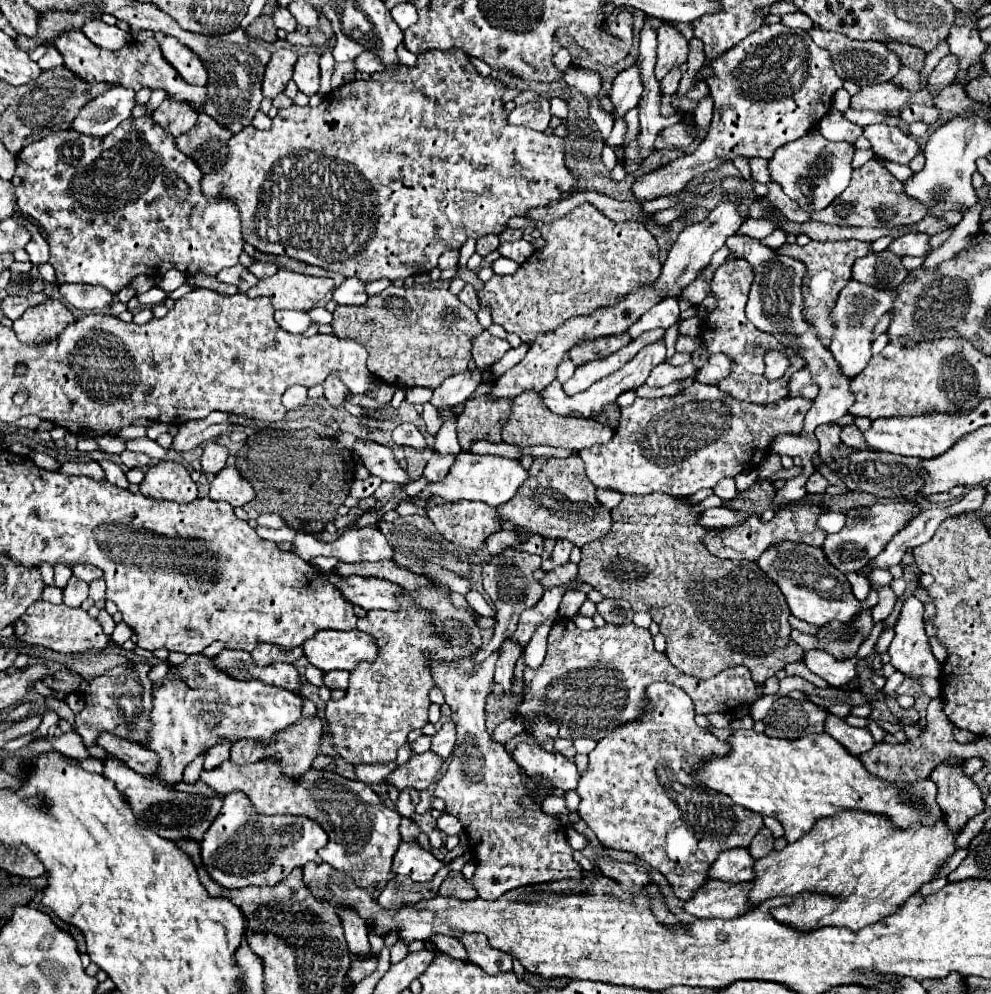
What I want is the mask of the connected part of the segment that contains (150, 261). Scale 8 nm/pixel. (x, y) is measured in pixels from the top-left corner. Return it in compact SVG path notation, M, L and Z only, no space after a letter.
M142 115L138 119L130 117L130 119L122 121L110 135L98 137L98 139L90 139L90 135L78 135L78 131L70 131L70 129L56 129L50 135L42 137L40 141L28 143L16 155L16 173L12 177L12 185L16 189L16 203L18 203L20 213L34 219L42 227L42 231L46 233L46 241L50 245L48 263L56 269L58 285L64 285L64 283L88 283L88 285L102 285L108 291L118 293L138 273L148 273L148 275L156 277L156 275L166 273L168 269L178 269L178 271L182 271L186 275L196 275L196 273L216 275L220 269L232 267L232 265L238 263L238 257L240 257L242 247L244 247L238 205L232 199L224 199L224 197L210 199L210 197L206 197L202 193L200 179L202 179L202 171L200 171L198 163L194 163L192 157L184 155L178 149L174 135L168 135L166 131L162 131L162 127L158 127L158 123L154 123L152 117Z

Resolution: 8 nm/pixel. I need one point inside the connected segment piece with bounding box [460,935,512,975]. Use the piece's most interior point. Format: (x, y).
(493, 961)

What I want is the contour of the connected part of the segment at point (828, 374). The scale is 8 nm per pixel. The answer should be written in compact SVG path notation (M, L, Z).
M732 235L726 239L726 247L734 257L742 257L752 265L754 283L750 287L750 299L746 305L746 317L760 331L774 335L786 349L794 349L796 355L806 363L806 369L812 373L814 383L820 387L818 397L812 403L812 409L806 415L806 425L798 439L790 439L790 435L778 435L772 441L769 451L771 454L790 457L802 457L804 469L814 469L814 455L818 453L818 441L812 435L814 429L822 423L834 423L848 413L854 403L854 393L850 391L850 379L846 379L834 359L834 355L822 347L818 335L814 335L814 325L806 319L804 299L802 299L802 279L806 277L806 265L798 259L780 255L776 249L764 245L760 239L752 239L748 235Z

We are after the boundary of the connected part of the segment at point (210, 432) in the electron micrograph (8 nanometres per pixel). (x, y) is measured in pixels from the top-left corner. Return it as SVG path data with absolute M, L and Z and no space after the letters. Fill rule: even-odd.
M212 411L204 419L194 419L194 421L182 423L178 427L178 435L172 443L172 449L188 451L188 449L198 447L200 443L206 443L206 441L222 435L222 433L230 433L232 429L236 429L236 425L230 423L230 413Z

